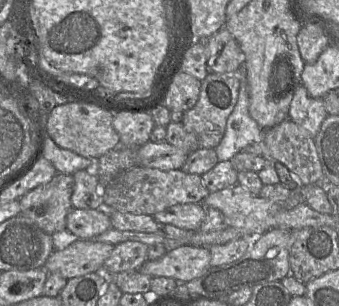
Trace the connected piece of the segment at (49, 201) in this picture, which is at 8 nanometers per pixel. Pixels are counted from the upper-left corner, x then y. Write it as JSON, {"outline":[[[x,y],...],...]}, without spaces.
{"outline":[[[56,173],[48,183],[37,186],[19,199],[20,214],[50,235],[61,233],[66,229],[66,217],[73,208],[73,189],[73,175]]]}

